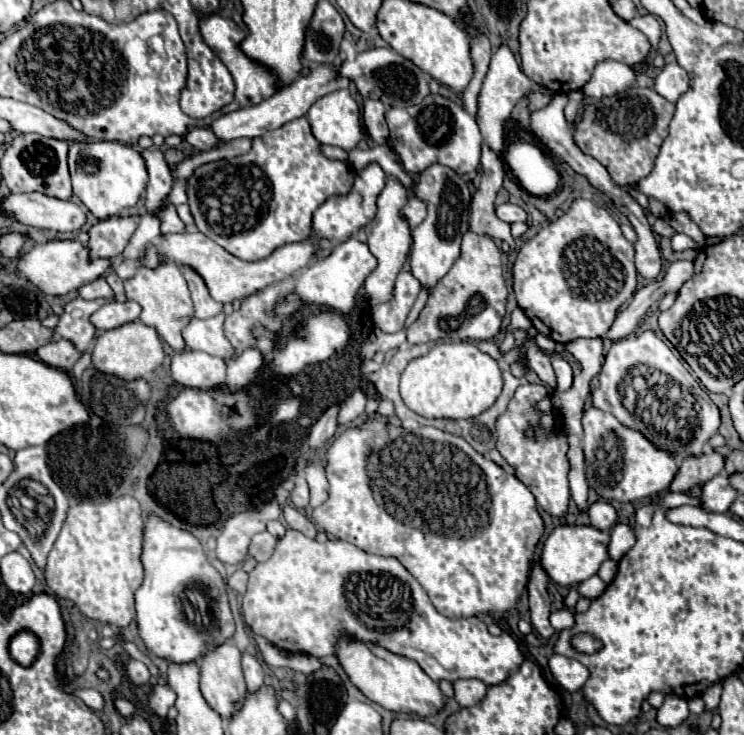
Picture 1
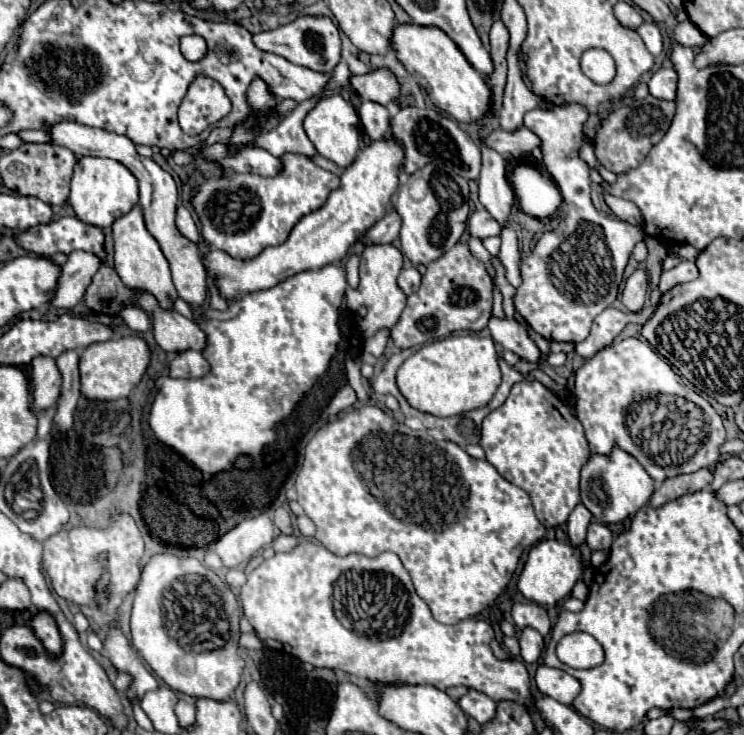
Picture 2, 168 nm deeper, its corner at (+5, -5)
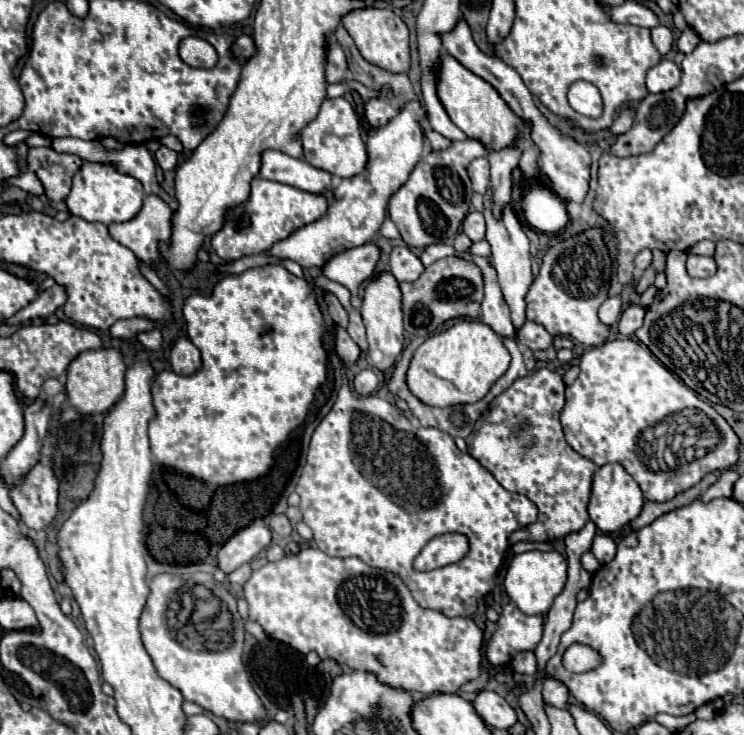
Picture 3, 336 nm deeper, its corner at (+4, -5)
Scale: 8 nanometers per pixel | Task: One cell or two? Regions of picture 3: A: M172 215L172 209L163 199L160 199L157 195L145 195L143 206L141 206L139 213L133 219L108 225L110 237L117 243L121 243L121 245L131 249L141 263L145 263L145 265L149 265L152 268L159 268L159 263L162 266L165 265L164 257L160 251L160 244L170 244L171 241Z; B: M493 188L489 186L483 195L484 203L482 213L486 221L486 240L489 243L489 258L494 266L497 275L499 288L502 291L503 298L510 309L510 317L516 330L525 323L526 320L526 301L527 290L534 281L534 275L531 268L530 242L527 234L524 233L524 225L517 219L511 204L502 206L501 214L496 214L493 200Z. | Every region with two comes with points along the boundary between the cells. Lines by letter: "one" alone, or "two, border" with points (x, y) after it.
A: one
B: one

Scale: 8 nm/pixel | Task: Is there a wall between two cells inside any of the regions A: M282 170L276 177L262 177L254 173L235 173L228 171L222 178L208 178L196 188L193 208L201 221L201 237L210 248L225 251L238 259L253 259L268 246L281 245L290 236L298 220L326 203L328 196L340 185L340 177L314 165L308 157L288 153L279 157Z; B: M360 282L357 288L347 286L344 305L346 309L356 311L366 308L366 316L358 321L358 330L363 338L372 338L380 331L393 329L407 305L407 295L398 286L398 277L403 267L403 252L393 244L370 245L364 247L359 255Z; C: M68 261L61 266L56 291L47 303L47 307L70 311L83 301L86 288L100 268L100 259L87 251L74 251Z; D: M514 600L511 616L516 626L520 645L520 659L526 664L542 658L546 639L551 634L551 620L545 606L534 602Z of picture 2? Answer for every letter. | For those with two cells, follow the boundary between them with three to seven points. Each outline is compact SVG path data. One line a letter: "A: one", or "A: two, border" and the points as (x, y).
A: one
B: one
C: one
D: two, border (519, 632), (529, 626), (534, 628), (545, 639)

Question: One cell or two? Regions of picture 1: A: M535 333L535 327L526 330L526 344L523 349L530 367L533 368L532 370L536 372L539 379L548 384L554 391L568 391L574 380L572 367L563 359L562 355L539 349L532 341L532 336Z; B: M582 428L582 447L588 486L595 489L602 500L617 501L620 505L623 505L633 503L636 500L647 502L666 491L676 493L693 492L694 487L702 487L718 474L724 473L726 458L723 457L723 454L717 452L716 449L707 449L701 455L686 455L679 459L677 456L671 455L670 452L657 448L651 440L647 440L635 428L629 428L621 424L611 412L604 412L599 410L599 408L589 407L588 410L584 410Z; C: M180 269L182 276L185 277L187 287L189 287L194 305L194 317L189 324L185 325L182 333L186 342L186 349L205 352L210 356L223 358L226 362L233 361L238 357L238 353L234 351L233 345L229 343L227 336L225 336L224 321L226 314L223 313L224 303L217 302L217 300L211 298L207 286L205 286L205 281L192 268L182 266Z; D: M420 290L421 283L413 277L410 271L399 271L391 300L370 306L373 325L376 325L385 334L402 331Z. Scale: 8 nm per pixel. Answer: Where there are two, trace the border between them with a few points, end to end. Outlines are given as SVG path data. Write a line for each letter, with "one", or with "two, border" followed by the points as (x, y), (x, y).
A: two, border (542, 349), (549, 359), (550, 366), (556, 376), (557, 390)
B: two, border (680, 459), (676, 474), (668, 486), (670, 490)
C: two, border (222, 313), (220, 312), (205, 318), (194, 317)
D: one

